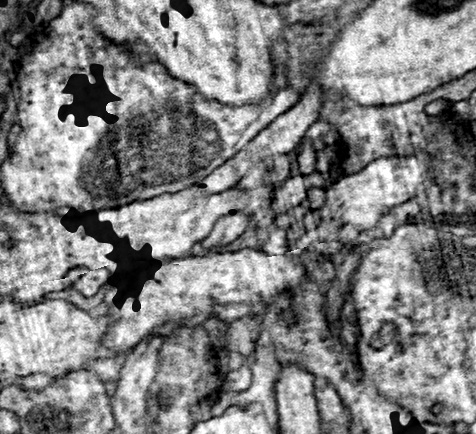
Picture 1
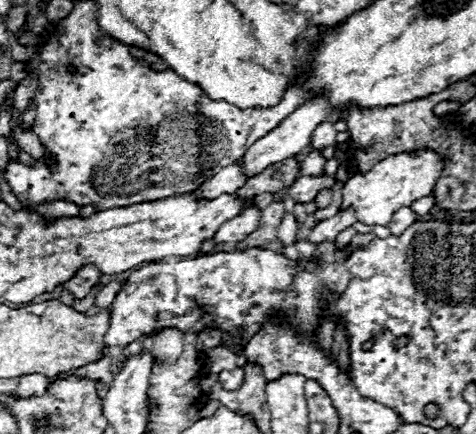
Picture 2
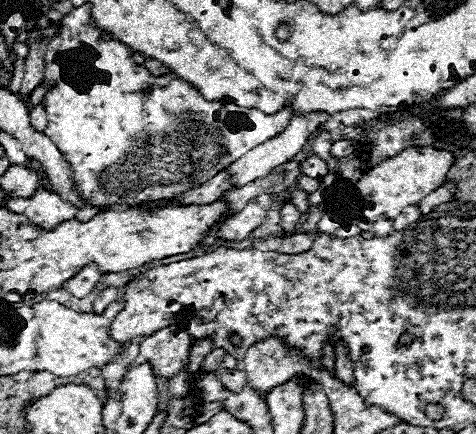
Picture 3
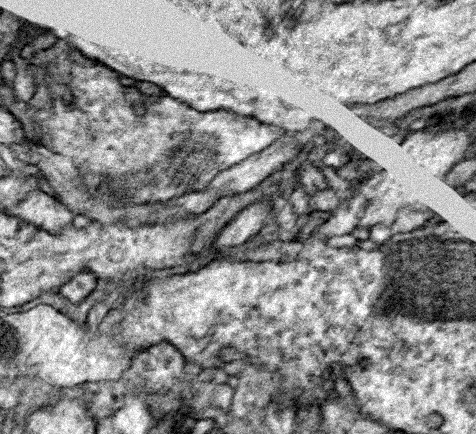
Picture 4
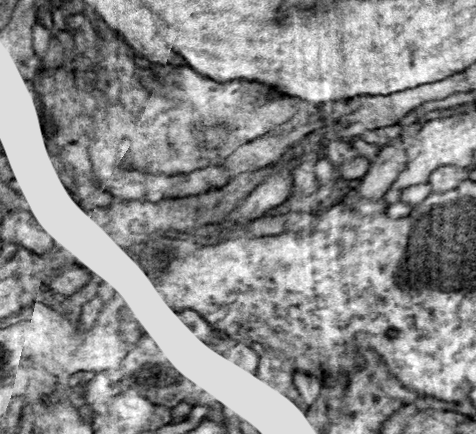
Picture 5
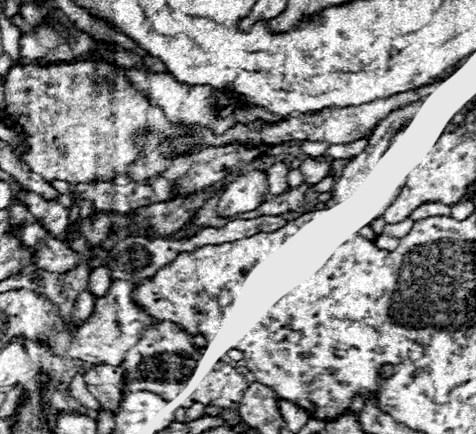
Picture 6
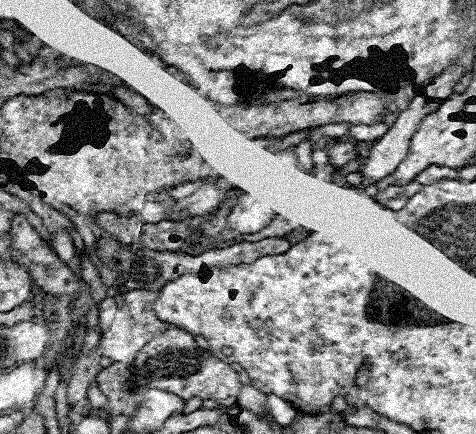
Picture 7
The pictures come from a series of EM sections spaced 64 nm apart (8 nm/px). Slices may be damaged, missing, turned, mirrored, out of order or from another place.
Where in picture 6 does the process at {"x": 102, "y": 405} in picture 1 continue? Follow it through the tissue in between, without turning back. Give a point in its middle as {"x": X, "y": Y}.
{"x": 78, "y": 431}

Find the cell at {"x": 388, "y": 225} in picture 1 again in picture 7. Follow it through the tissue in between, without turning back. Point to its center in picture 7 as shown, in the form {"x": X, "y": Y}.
{"x": 435, "y": 174}

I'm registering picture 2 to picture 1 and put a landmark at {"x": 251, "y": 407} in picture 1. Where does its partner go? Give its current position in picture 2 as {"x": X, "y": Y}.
{"x": 243, "y": 407}

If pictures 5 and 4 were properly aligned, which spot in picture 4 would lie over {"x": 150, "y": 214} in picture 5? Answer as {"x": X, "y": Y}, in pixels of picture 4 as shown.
{"x": 128, "y": 242}

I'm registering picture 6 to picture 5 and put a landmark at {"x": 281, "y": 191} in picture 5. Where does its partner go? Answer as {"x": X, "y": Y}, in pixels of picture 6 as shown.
{"x": 253, "y": 197}

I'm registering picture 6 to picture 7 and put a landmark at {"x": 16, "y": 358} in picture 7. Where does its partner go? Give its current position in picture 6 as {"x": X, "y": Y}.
{"x": 6, "y": 331}

